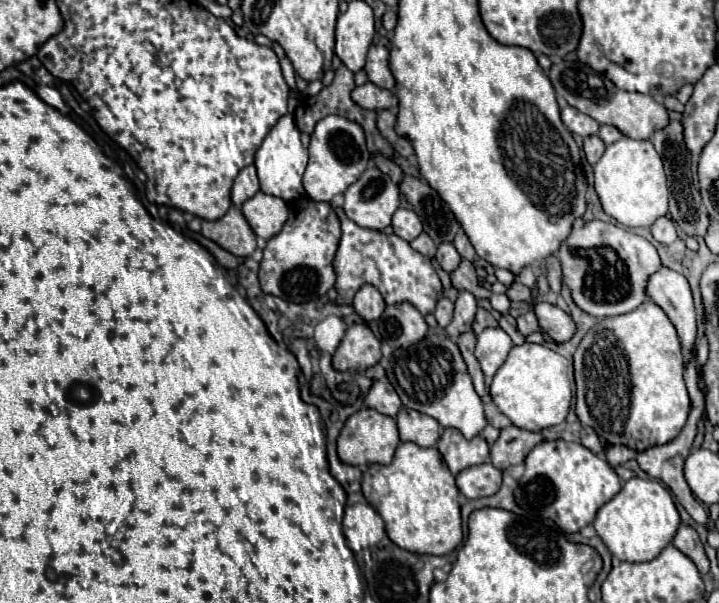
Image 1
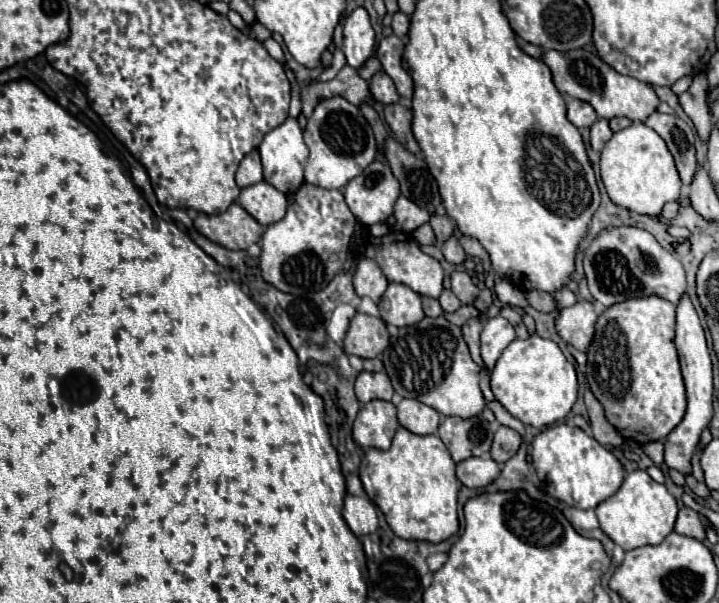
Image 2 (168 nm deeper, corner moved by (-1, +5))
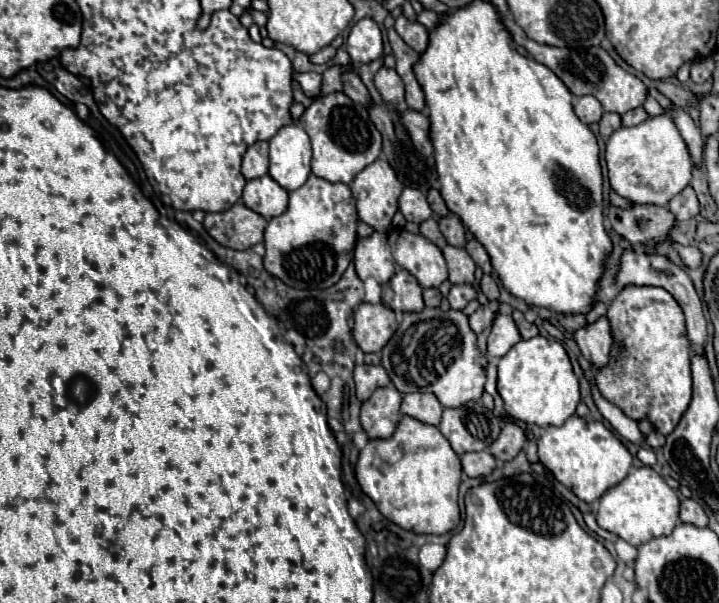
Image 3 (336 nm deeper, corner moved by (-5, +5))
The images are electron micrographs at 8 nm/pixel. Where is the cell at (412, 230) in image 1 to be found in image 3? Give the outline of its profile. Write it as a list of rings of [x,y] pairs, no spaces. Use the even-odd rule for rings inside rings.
[[[405,188],[399,196],[399,212],[405,216],[405,220],[421,224],[423,220],[433,216],[433,210],[421,190]]]

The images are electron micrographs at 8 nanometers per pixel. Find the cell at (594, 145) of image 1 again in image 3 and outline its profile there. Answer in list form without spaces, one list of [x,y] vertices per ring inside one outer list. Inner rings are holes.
[[[605,112],[603,118],[599,120],[599,130],[601,130],[601,136],[609,138],[611,132],[615,132],[617,128],[621,128],[621,116],[615,114],[615,112]]]

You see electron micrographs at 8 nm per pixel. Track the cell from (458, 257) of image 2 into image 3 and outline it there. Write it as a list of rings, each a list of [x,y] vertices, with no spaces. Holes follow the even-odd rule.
[[[449,212],[447,216],[441,216],[439,218],[439,228],[445,236],[445,240],[449,244],[455,244],[455,246],[465,246],[465,226],[461,224],[459,216],[455,216],[453,212]]]

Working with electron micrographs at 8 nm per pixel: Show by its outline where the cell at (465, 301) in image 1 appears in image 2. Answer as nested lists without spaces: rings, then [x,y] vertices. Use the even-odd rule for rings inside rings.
[[[455,270],[451,274],[451,290],[461,300],[461,304],[473,304],[475,298],[479,296],[479,288],[473,284],[469,274],[463,270]]]

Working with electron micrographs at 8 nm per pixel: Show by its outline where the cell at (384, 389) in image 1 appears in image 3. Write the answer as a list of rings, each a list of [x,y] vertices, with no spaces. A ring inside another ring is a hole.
[[[357,364],[355,372],[353,372],[353,378],[355,378],[355,386],[357,386],[357,398],[361,402],[365,402],[375,388],[381,388],[381,386],[389,384],[389,376],[381,366]]]

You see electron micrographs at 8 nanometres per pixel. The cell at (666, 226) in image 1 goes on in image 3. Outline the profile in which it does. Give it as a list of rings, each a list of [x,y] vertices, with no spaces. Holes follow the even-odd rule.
[[[687,186],[685,190],[681,190],[671,202],[669,202],[671,212],[675,212],[677,220],[689,220],[695,214],[699,214],[699,200],[697,194],[691,186]]]

